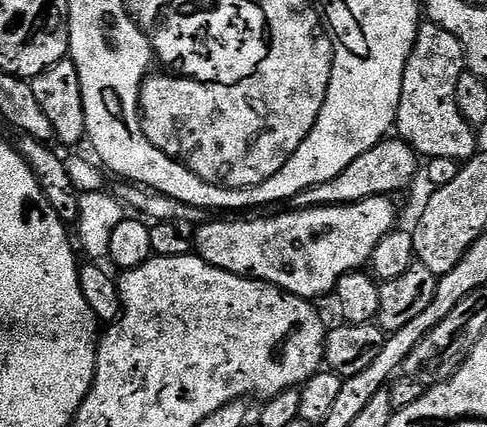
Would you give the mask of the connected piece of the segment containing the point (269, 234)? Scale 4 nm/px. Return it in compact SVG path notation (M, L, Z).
M387 195L370 197L357 203L343 203L340 207L308 207L304 211L288 209L285 215L268 215L265 219L244 219L248 217L220 217L217 223L205 221L195 228L194 231L194 251L201 259L204 259L210 266L217 267L223 271L229 271L231 275L243 275L245 279L259 279L262 283L272 283L275 287L280 287L283 291L288 291L291 295L297 295L309 301L319 300L319 295L335 292L338 281L343 275L349 275L351 271L359 271L367 268L372 262L372 255L378 249L382 237L386 237L397 226L396 207L393 200Z

